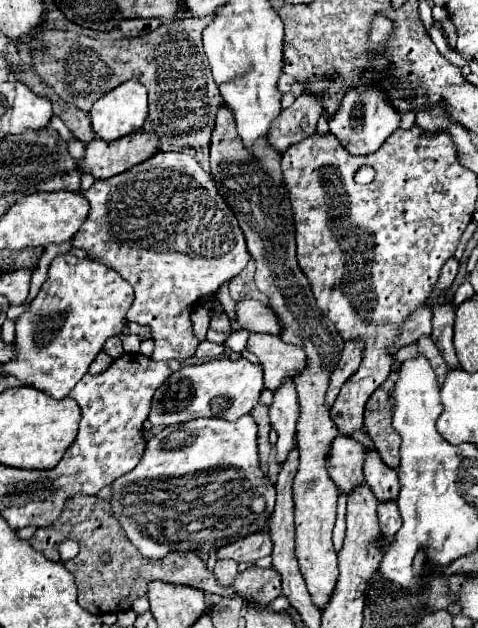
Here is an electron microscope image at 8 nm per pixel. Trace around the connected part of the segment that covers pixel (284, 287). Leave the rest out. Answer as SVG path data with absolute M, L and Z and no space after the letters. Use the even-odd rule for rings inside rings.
M220 106L216 114L216 124L210 138L210 168L212 180L216 182L218 194L228 202L236 214L240 228L248 242L248 252L256 260L256 286L270 298L270 308L280 318L284 332L280 334L284 342L300 344L306 350L308 366L296 376L296 390L300 398L300 420L298 420L298 452L300 466L294 478L294 516L296 516L296 557L306 578L312 602L322 610L338 580L338 560L332 546L332 528L336 522L336 500L338 486L332 482L326 466L328 446L336 438L338 430L330 418L330 408L324 404L324 394L328 388L330 372L340 360L340 350L344 340L336 332L334 324L316 306L310 284L296 262L296 242L294 242L294 214L290 206L288 188L282 180L280 168L282 154L272 150L266 138L258 138L252 150L244 148L232 120L232 110ZM260 232L272 232L264 238Z

